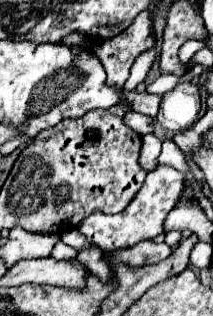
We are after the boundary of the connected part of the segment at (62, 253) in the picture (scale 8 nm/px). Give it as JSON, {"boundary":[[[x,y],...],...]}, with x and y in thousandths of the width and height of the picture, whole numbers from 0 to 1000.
{"boundary":[[[268,769],[258,788],[249,788],[249,801],[239,801],[239,813],[268,820],[268,826],[333,826],[333,820],[362,813],[362,794],[343,782],[305,775],[305,769]]]}

